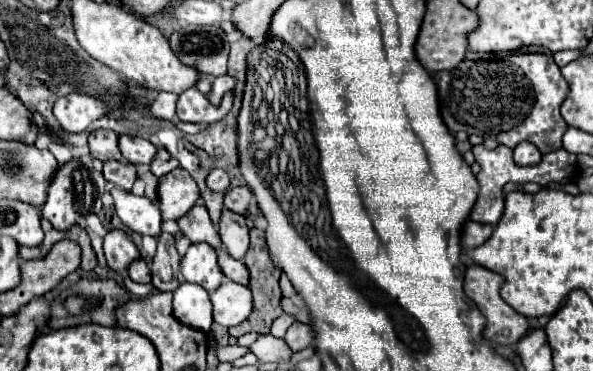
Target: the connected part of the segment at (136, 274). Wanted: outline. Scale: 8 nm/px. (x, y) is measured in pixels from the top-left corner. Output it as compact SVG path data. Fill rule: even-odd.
M136 259L130 267L128 267L130 279L136 283L150 283L150 269L146 265L144 259Z

